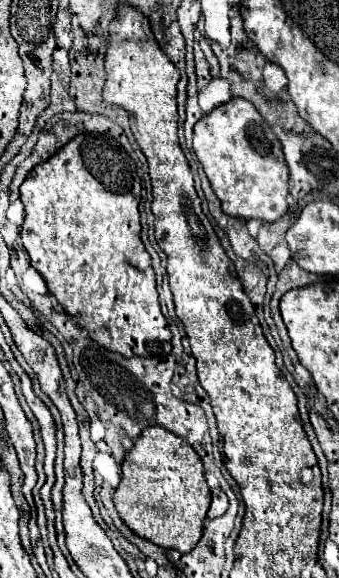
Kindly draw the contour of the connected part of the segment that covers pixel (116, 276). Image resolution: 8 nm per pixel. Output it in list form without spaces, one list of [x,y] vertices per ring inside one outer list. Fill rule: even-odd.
[[[100,133],[76,135],[48,161],[36,165],[24,179],[20,199],[26,217],[20,237],[32,267],[44,277],[50,293],[74,323],[88,331],[92,341],[124,357],[166,357],[172,349],[172,333],[158,305],[150,255],[140,241],[140,191],[136,163],[116,139]]]

